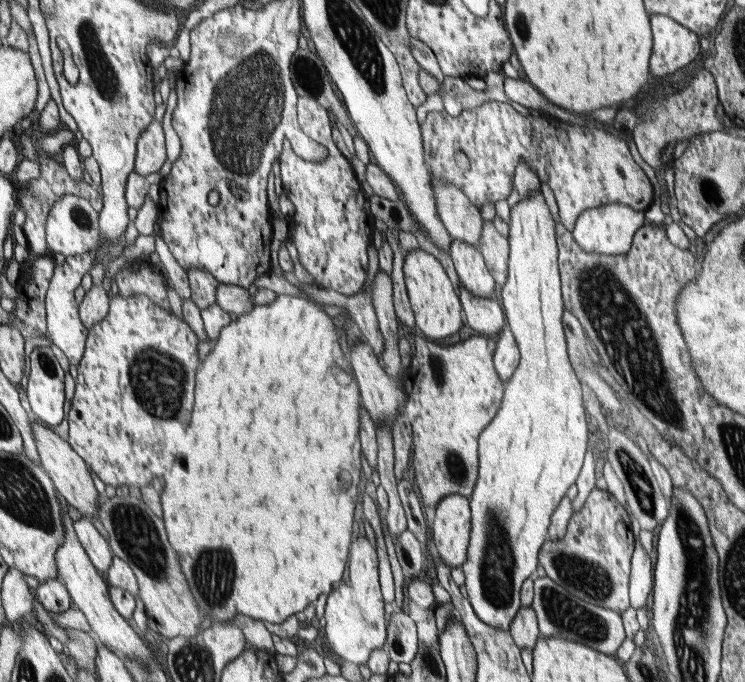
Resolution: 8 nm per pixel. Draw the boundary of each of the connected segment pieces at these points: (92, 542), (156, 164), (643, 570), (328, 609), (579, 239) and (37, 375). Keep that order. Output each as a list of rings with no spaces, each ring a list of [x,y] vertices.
[[[79,516],[77,520],[73,520],[71,524],[73,528],[73,536],[81,542],[81,548],[85,548],[89,560],[93,562],[93,566],[97,568],[99,574],[107,572],[111,560],[113,560],[113,552],[107,544],[105,538],[101,538],[101,534],[91,526],[91,520],[85,516]]]
[[[155,118],[149,122],[149,126],[141,132],[137,138],[137,156],[135,156],[135,172],[139,172],[143,178],[145,174],[151,174],[161,168],[165,162],[165,150],[163,150],[163,132],[161,126],[155,122]]]
[[[635,540],[635,550],[631,554],[631,570],[629,570],[629,602],[633,608],[645,606],[645,598],[649,602],[649,596],[653,592],[653,574],[651,574],[651,560],[649,556],[643,552],[641,544]]]
[[[361,532],[351,538],[349,544],[349,560],[347,560],[347,584],[337,582],[333,584],[333,590],[327,594],[325,602],[325,640],[327,648],[335,658],[341,662],[353,662],[353,664],[365,664],[371,650],[385,644],[387,626],[385,626],[385,614],[383,614],[383,594],[379,586],[379,560],[377,550],[367,542],[367,538],[361,536]]]
[[[601,204],[595,208],[587,208],[585,212],[579,212],[573,230],[569,232],[575,240],[575,244],[583,252],[595,252],[595,254],[607,254],[607,256],[617,256],[629,252],[629,246],[633,242],[633,236],[637,228],[645,224],[645,212],[633,210],[631,206],[625,204]]]
[[[37,346],[29,352],[29,380],[25,386],[25,396],[29,400],[29,410],[45,426],[55,428],[63,412],[63,370],[59,368],[49,346]]]

